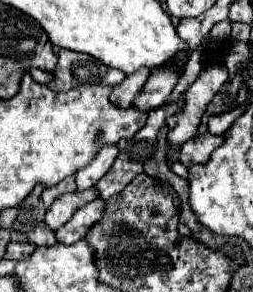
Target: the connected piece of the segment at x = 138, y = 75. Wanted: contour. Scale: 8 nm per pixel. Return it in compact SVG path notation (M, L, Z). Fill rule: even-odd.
M139 69L133 75L127 75L119 85L113 87L109 101L121 109L131 107L131 101L137 97L137 93L143 87L143 83L147 81L147 77L149 77L149 69Z

